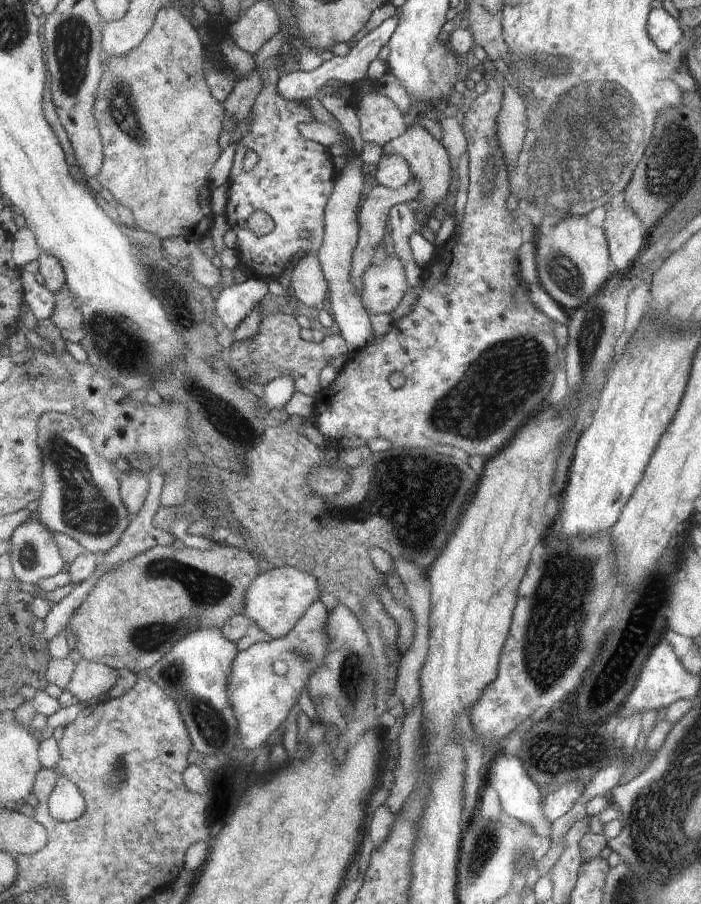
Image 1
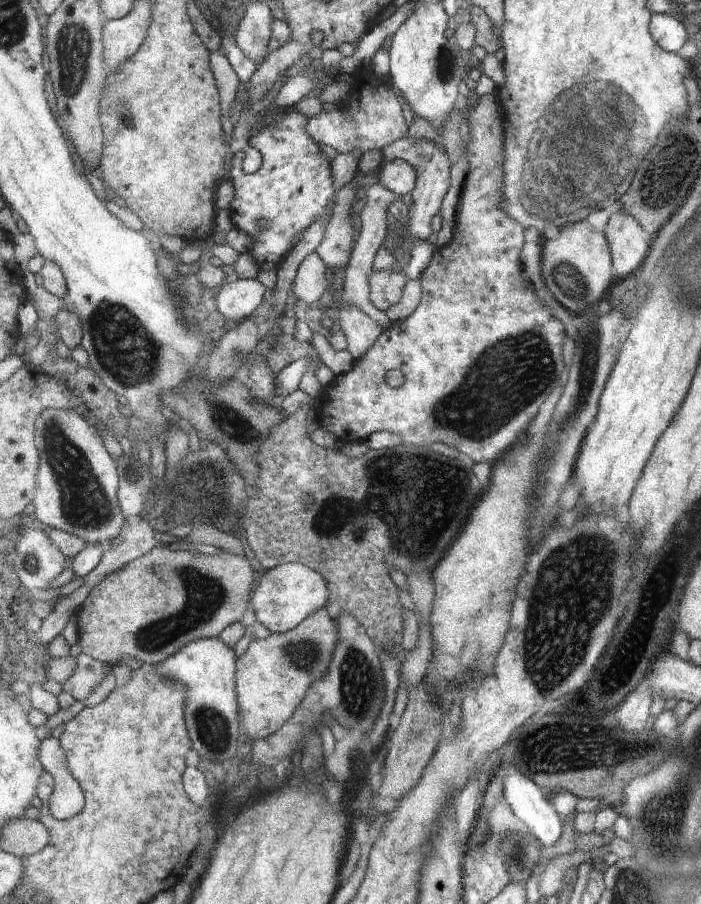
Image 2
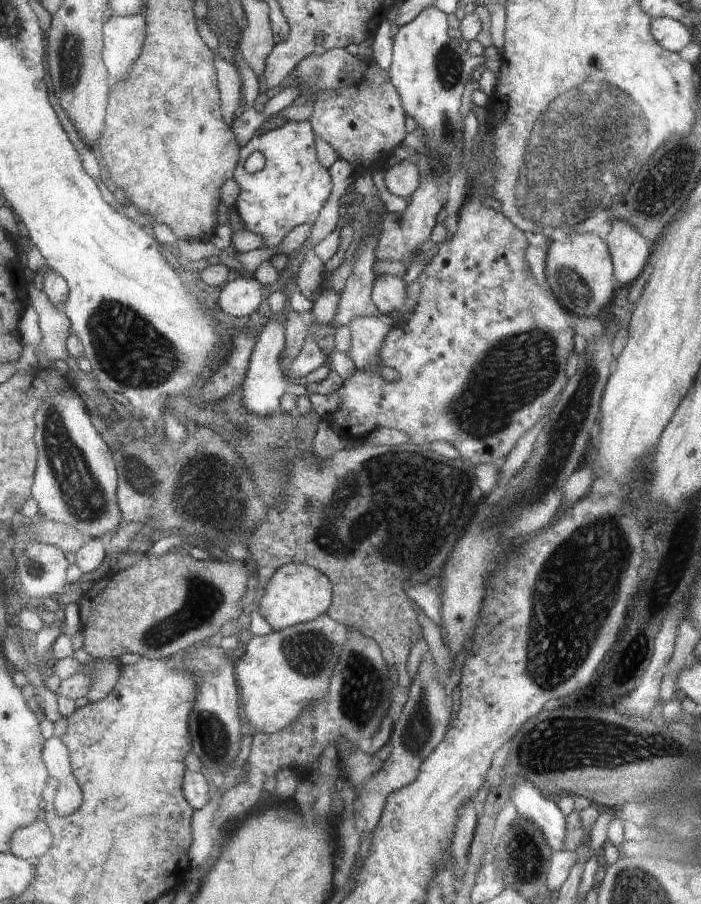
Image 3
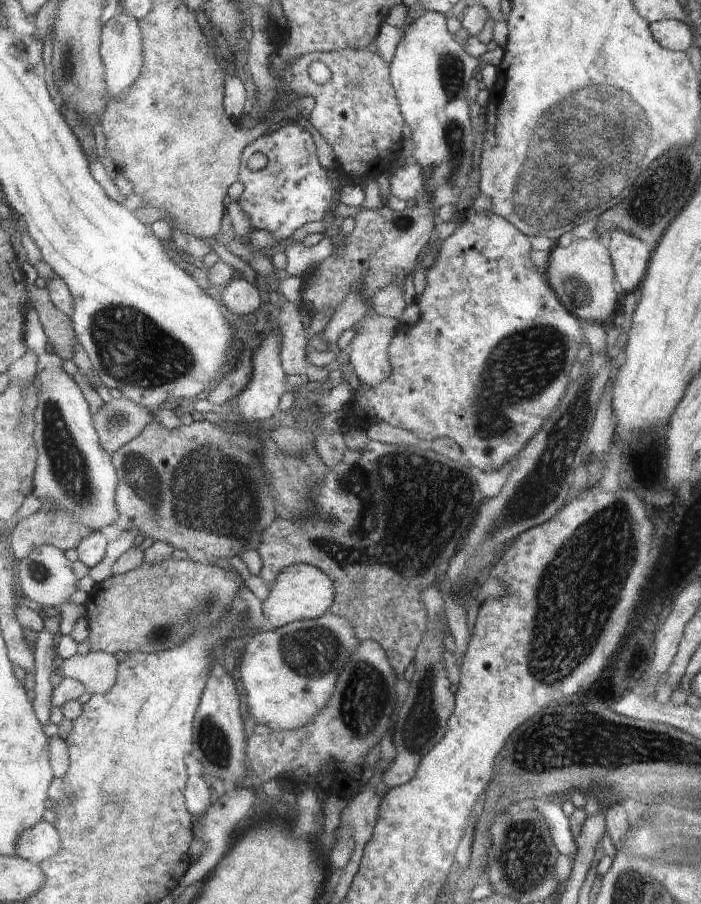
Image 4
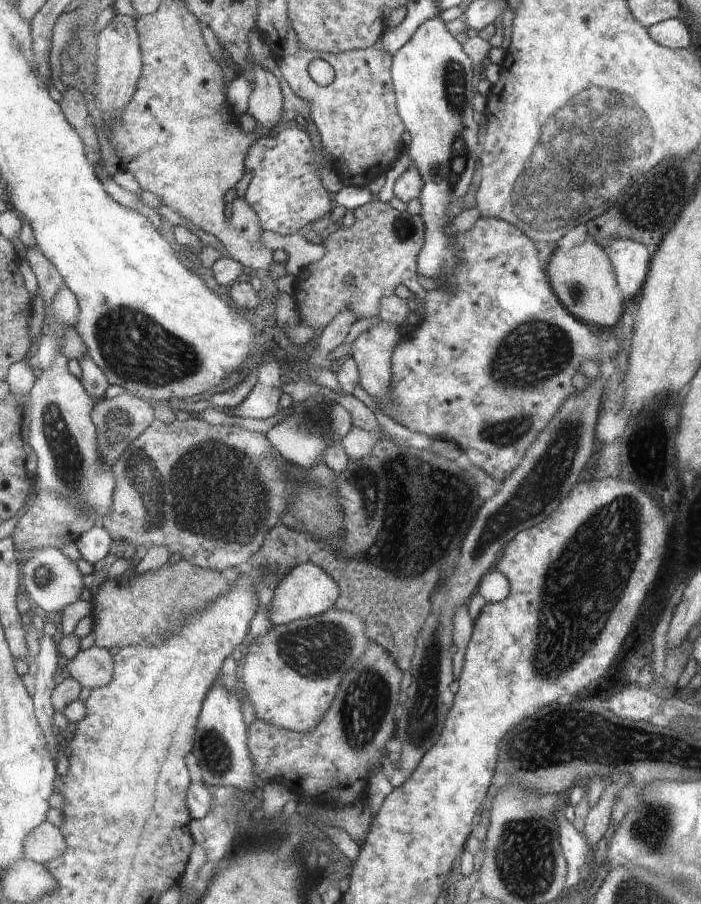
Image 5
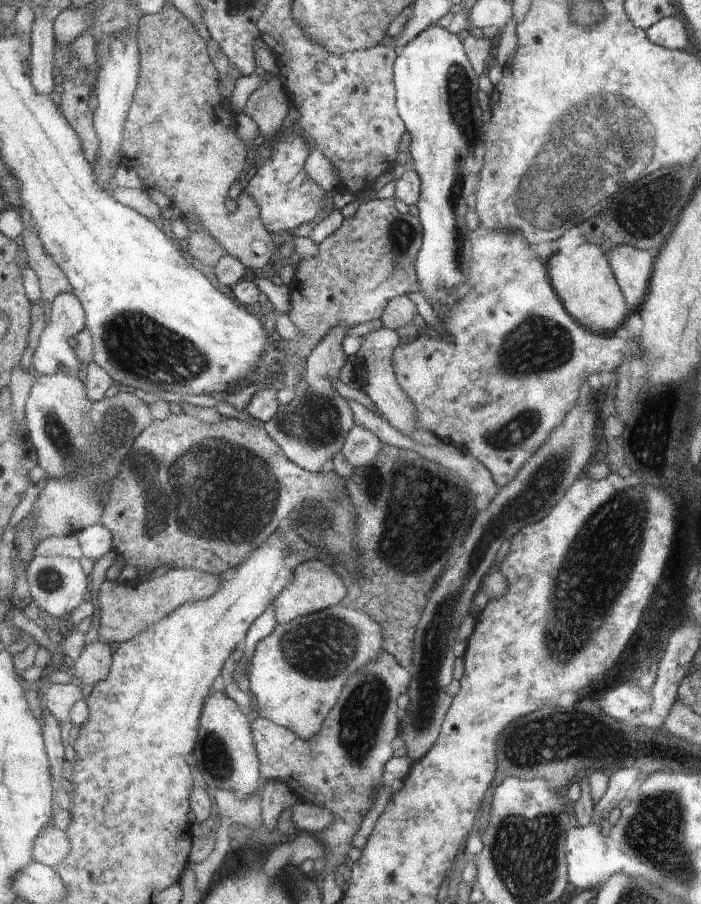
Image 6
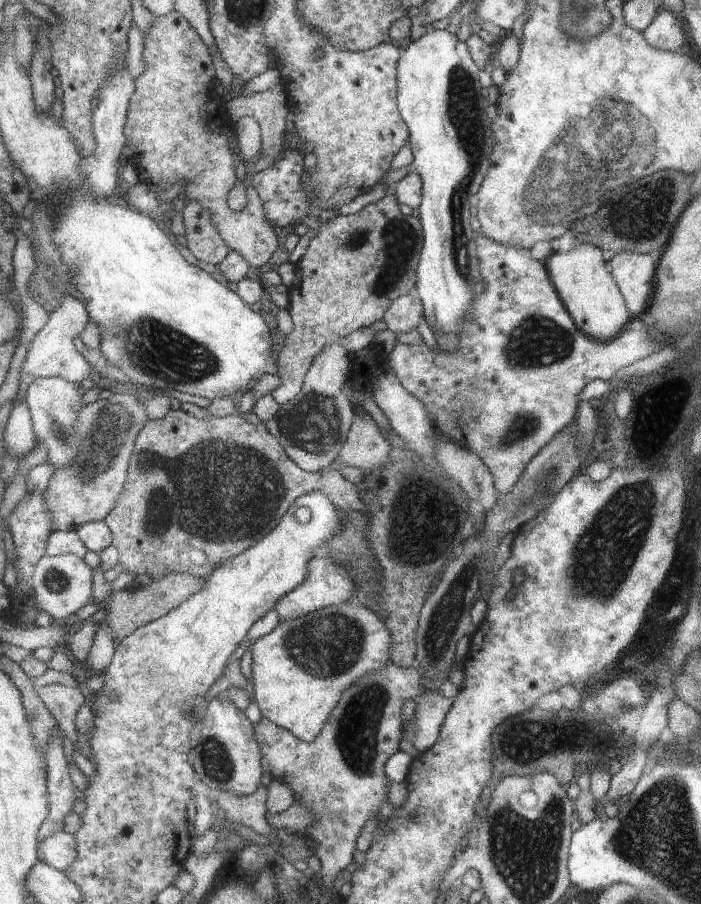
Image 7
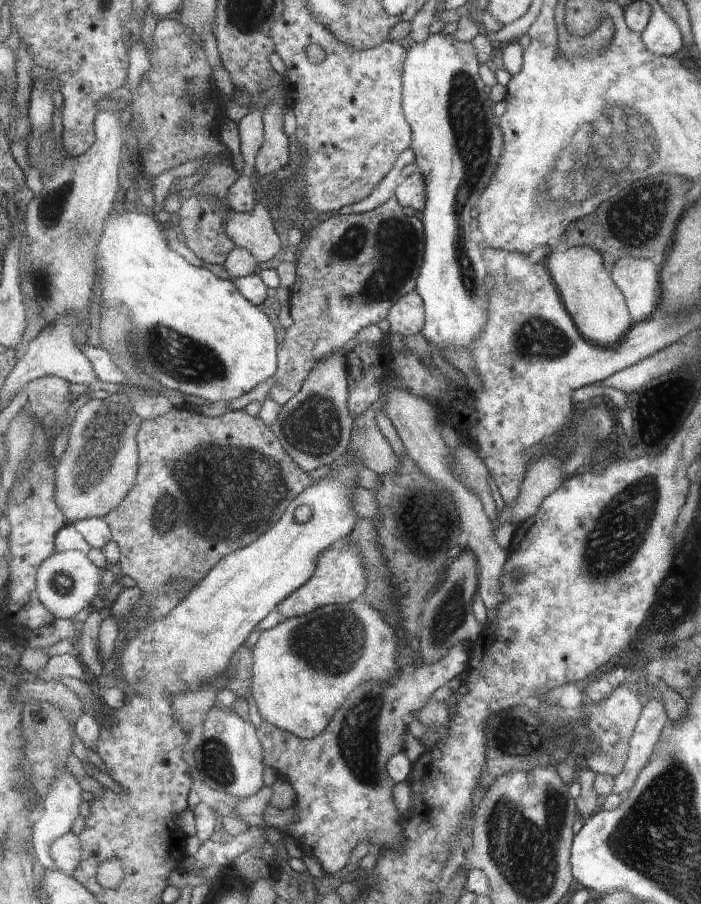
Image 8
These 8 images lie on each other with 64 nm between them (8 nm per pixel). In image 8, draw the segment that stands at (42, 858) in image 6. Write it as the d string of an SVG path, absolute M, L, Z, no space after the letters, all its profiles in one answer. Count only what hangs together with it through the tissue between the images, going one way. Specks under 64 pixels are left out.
M69 832L66 836L60 836L52 844L50 856L60 870L74 877L84 860L84 846L80 835Z

